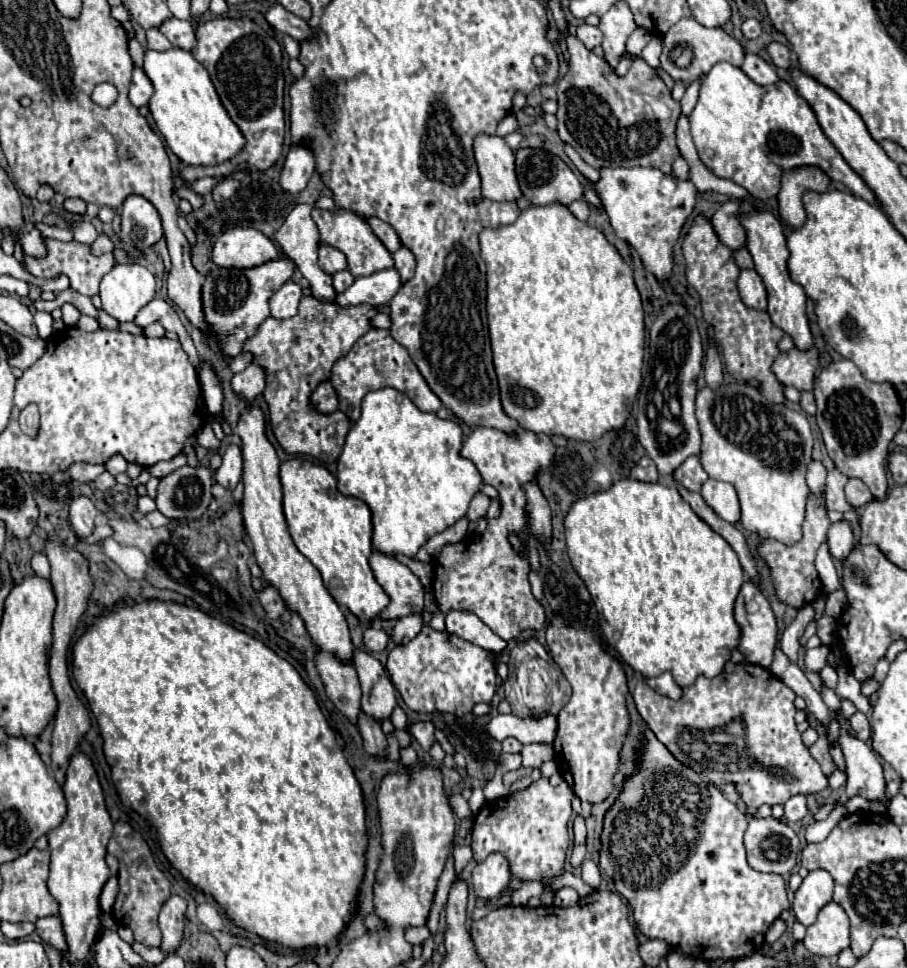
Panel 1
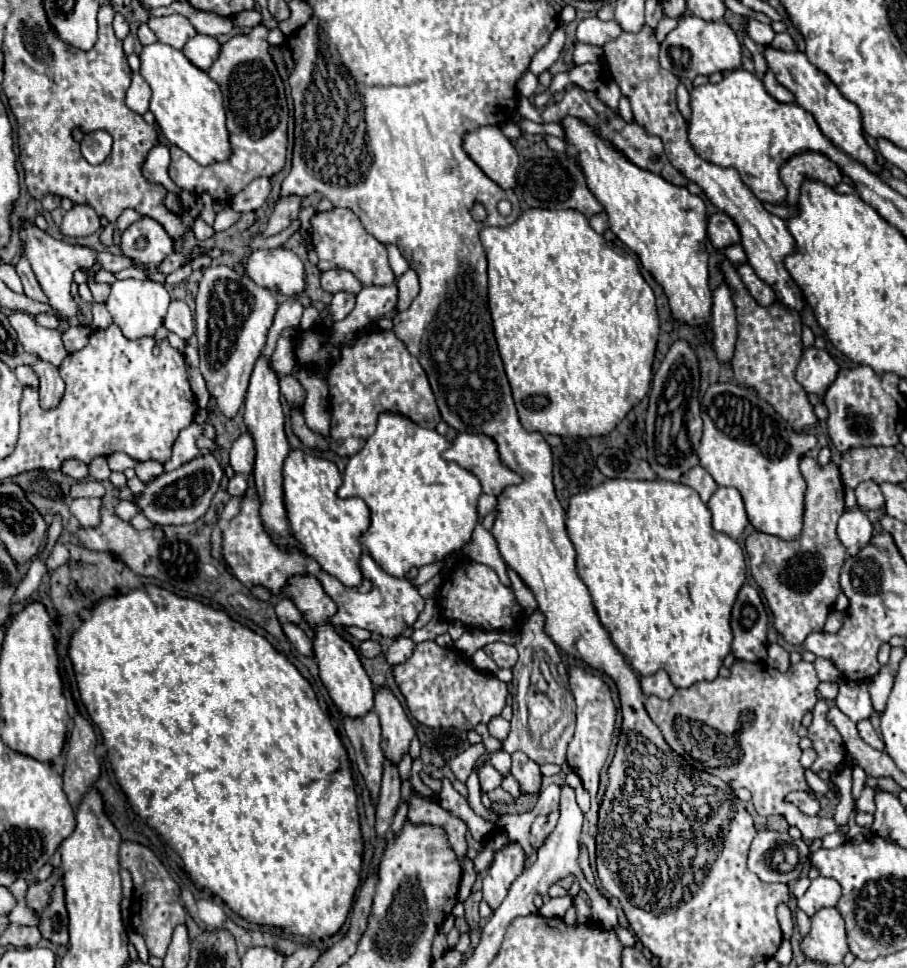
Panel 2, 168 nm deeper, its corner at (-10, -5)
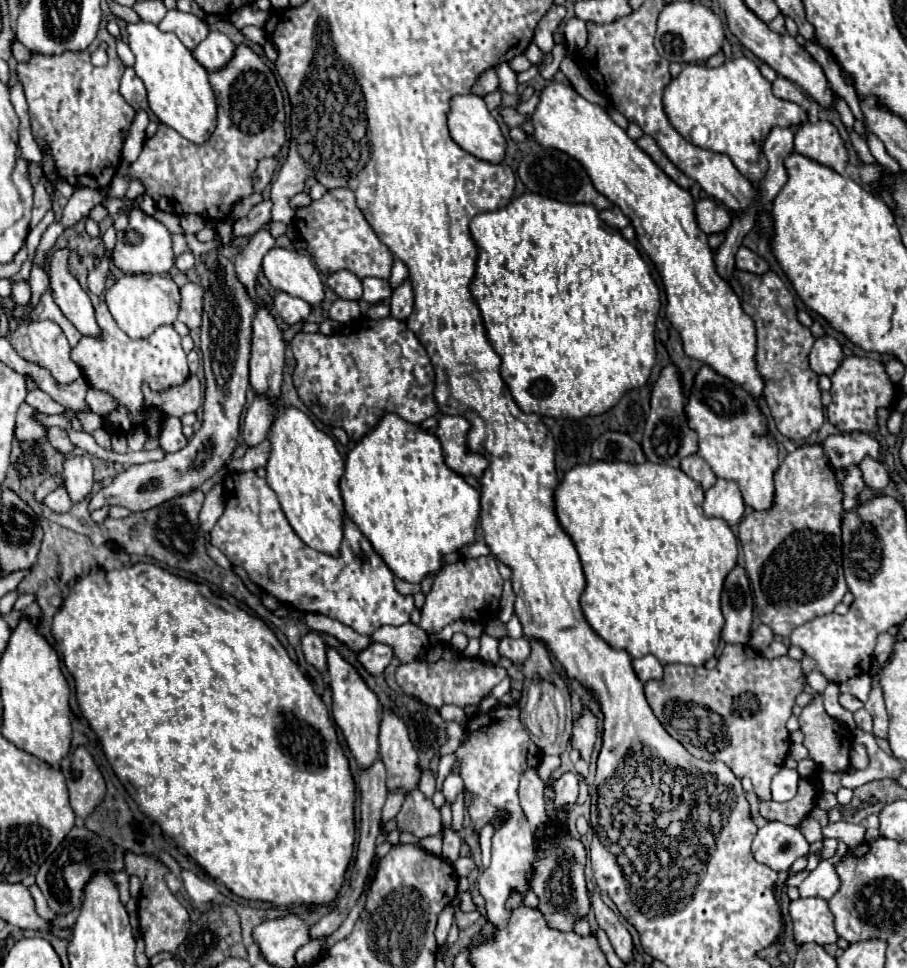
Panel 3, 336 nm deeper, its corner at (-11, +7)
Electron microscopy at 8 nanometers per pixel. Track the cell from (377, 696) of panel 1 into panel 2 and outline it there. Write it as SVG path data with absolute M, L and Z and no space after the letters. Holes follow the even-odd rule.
M386 686L378 688L374 694L374 712L380 718L382 728L382 750L392 762L400 762L402 754L408 752L410 740L414 738L414 728L394 692Z

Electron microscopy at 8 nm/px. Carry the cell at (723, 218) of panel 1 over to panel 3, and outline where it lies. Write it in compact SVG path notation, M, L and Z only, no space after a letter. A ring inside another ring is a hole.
M703 198L695 204L695 216L697 224L705 234L725 232L731 224L731 214L725 210L723 204L719 204L713 198Z

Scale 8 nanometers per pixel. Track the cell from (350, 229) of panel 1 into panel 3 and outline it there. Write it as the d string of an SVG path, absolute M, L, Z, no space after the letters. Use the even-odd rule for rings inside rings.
M349 188L327 190L319 200L313 200L305 208L297 208L295 218L293 218L293 228L297 236L305 240L307 252L311 254L317 268L325 276L337 270L349 270L359 280L367 276L389 280L391 266L393 266L393 254L371 230L369 222L365 220L365 216L355 204L355 194Z

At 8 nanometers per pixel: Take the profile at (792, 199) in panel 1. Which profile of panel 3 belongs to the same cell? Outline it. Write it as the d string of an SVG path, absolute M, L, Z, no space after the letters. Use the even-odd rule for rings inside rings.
M827 120L801 124L795 134L795 152L829 166L839 174L845 174L849 154L839 130Z

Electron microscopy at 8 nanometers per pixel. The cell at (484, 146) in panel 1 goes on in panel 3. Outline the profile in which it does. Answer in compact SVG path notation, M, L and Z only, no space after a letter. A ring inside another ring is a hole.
M463 94L463 96L453 96L451 98L451 108L447 114L447 126L449 126L449 134L451 138L469 154L477 156L479 160L487 160L487 162L501 162L505 156L505 138L501 134L501 128L497 124L497 120L489 114L485 102L481 96L475 94Z

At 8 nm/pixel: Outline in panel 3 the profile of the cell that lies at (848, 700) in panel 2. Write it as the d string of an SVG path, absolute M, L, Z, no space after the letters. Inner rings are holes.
M841 694L839 696L839 704L845 708L845 710L849 710L849 712L855 712L855 710L859 710L859 708L863 708L863 702L859 702L855 696L851 696L851 694Z

